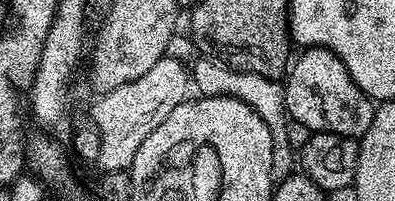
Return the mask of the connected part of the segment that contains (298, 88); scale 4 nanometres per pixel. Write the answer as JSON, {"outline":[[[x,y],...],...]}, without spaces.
{"outline":[[[308,47],[300,58],[291,62],[283,82],[287,116],[304,123],[313,133],[337,133],[361,138],[376,114],[372,98],[360,90],[358,83],[350,79],[346,63],[323,47]]]}

